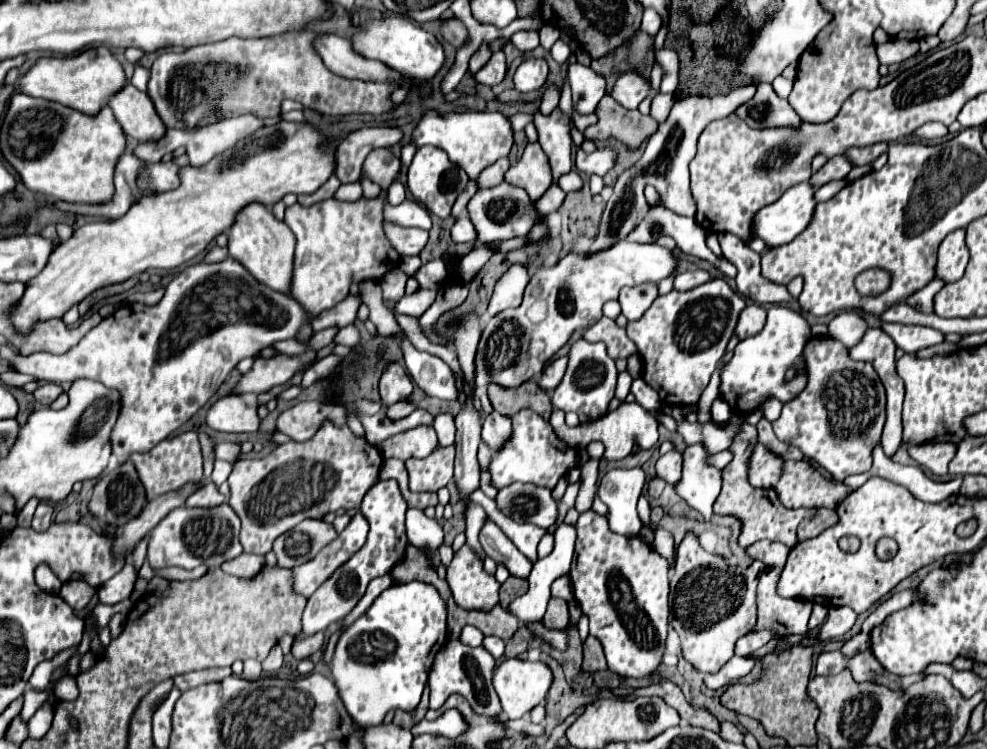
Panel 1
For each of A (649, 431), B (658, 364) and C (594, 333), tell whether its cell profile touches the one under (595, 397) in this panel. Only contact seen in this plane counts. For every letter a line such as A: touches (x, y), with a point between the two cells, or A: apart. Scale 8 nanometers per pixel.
A: touches (594, 419)
B: apart
C: touches (602, 343)

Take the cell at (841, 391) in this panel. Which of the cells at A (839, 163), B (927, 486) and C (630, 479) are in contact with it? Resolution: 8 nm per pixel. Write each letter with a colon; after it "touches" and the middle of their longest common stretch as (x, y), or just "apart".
A: apart
B: touches (867, 469)
C: apart

